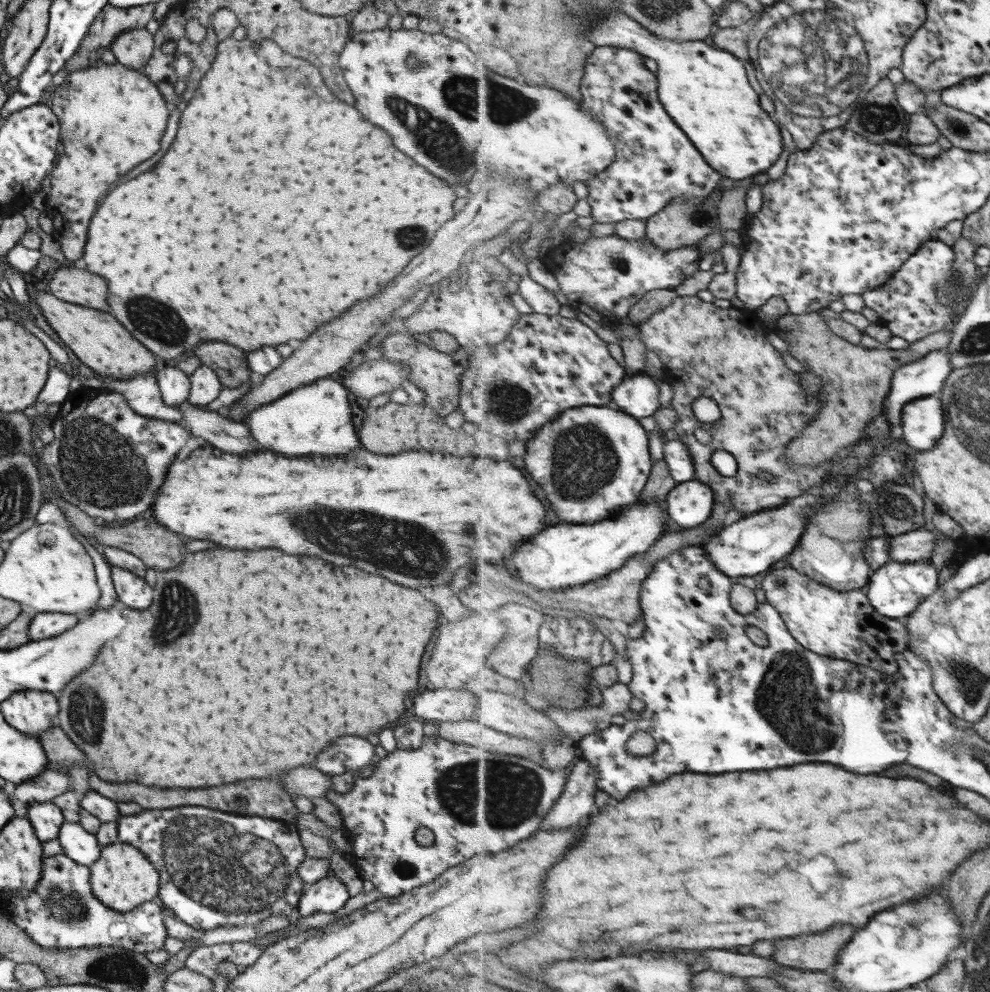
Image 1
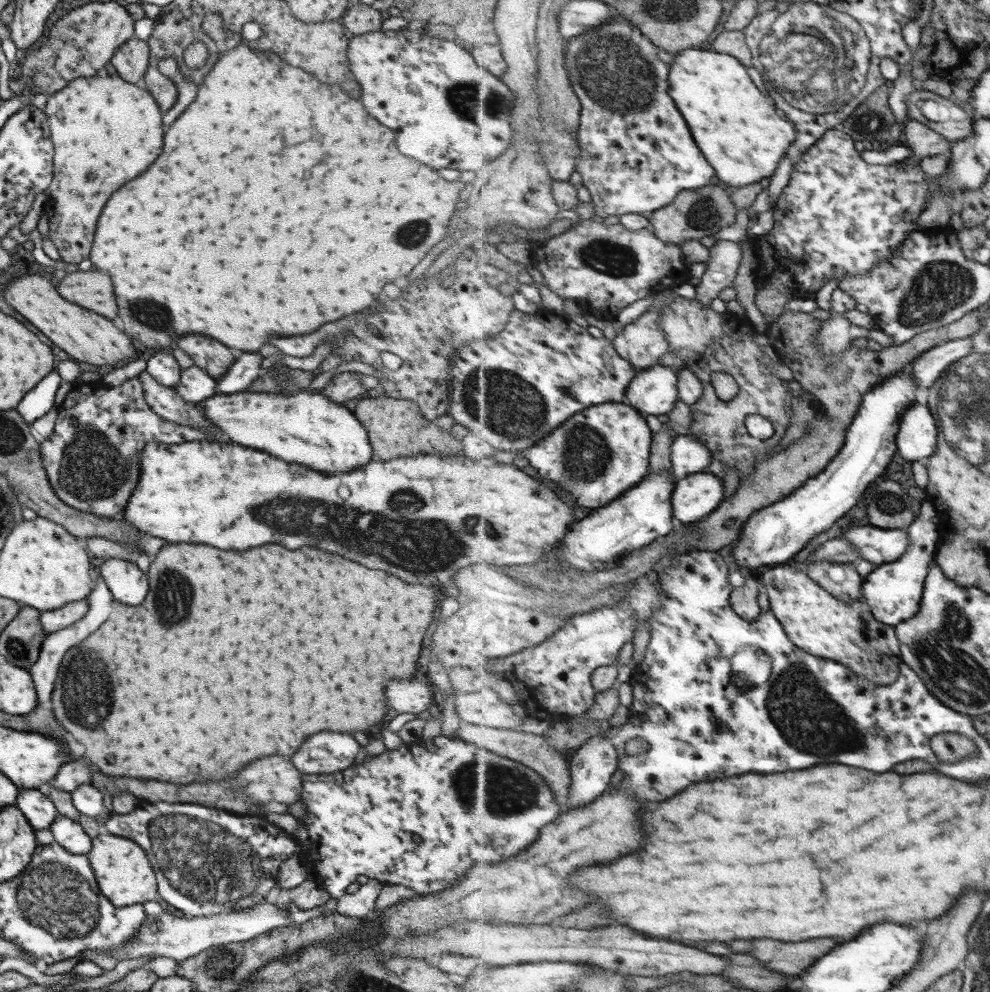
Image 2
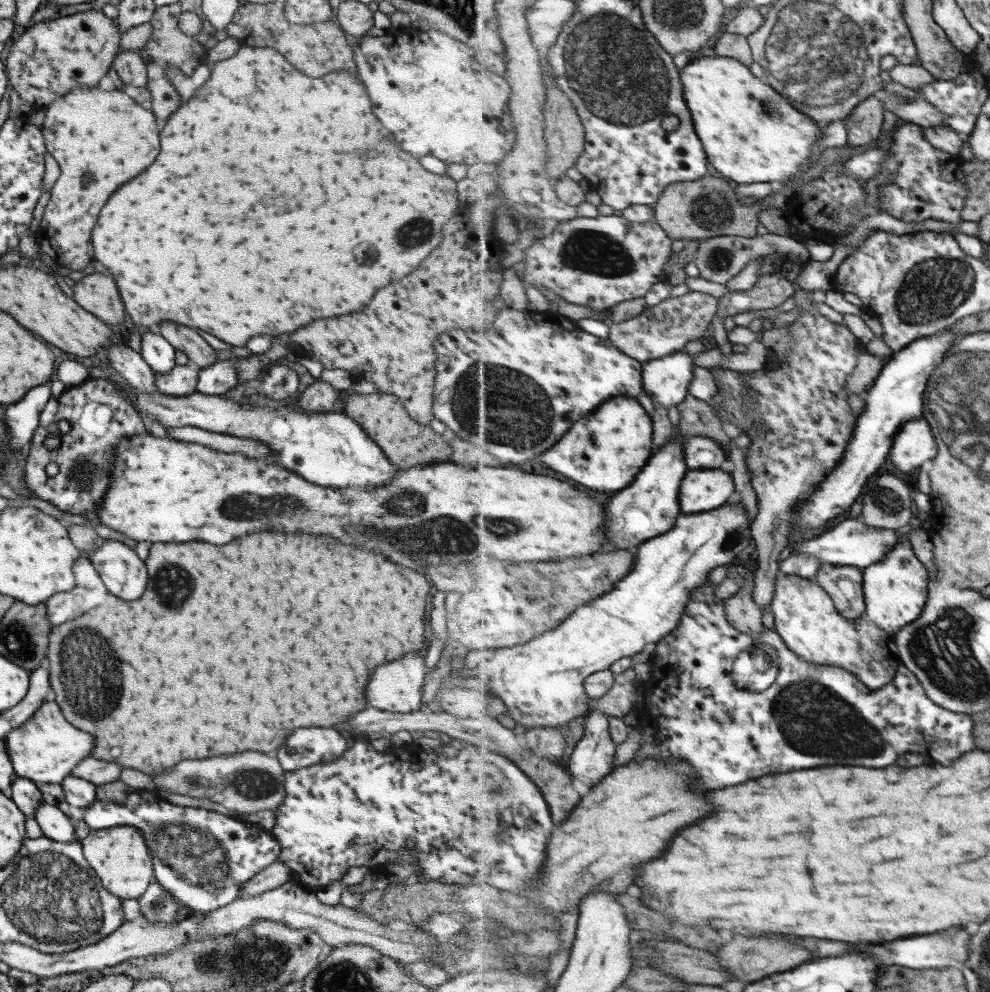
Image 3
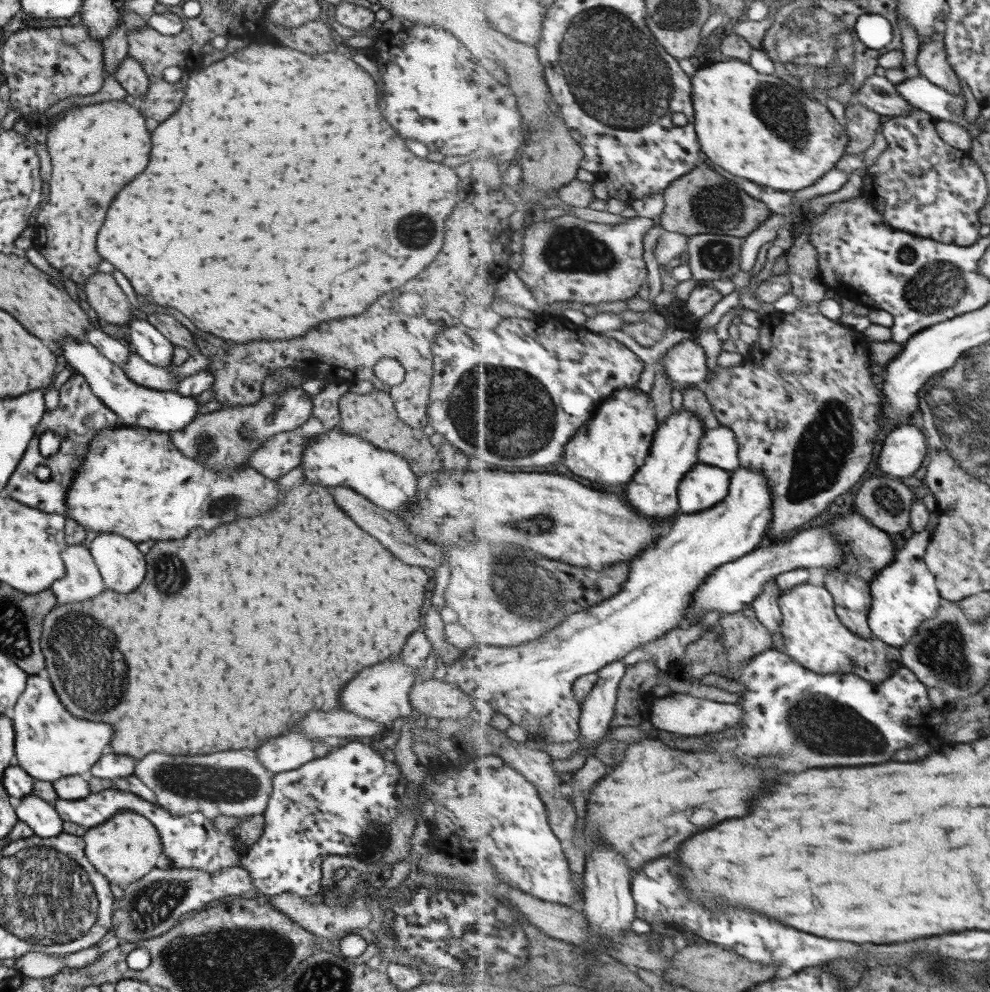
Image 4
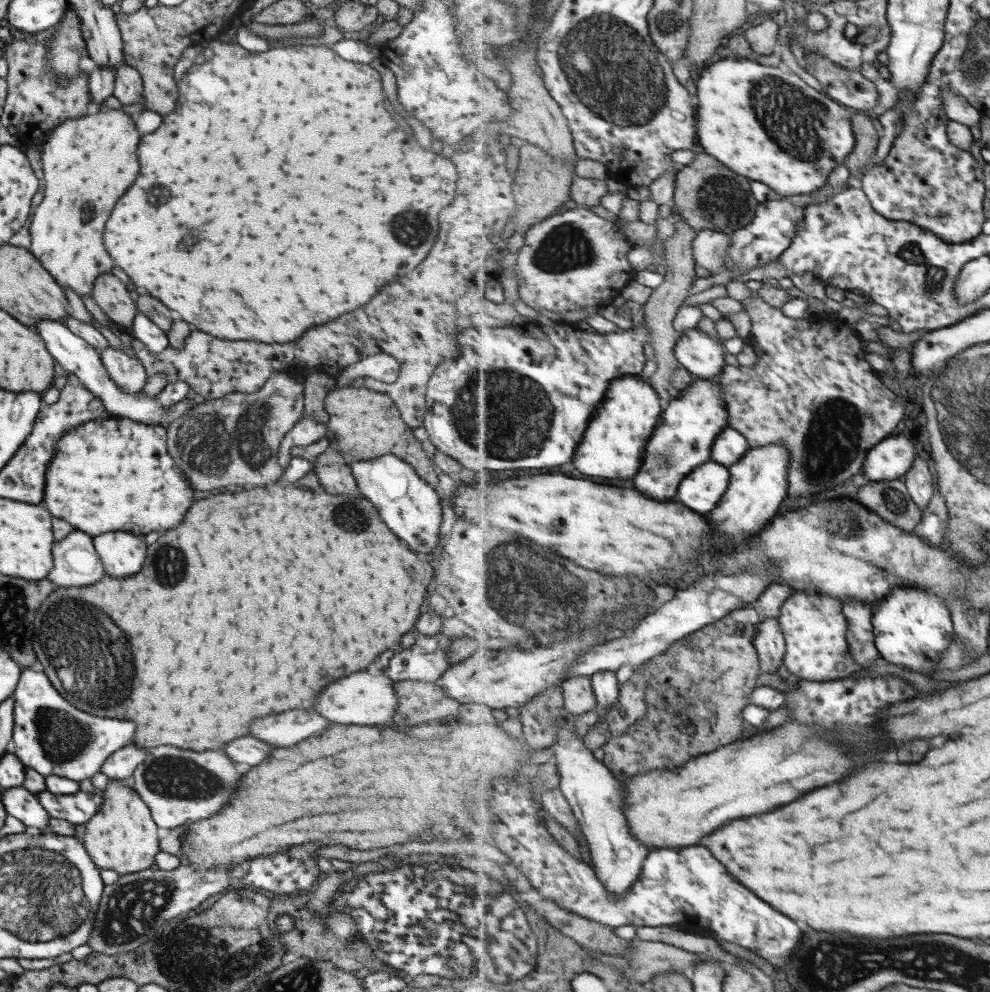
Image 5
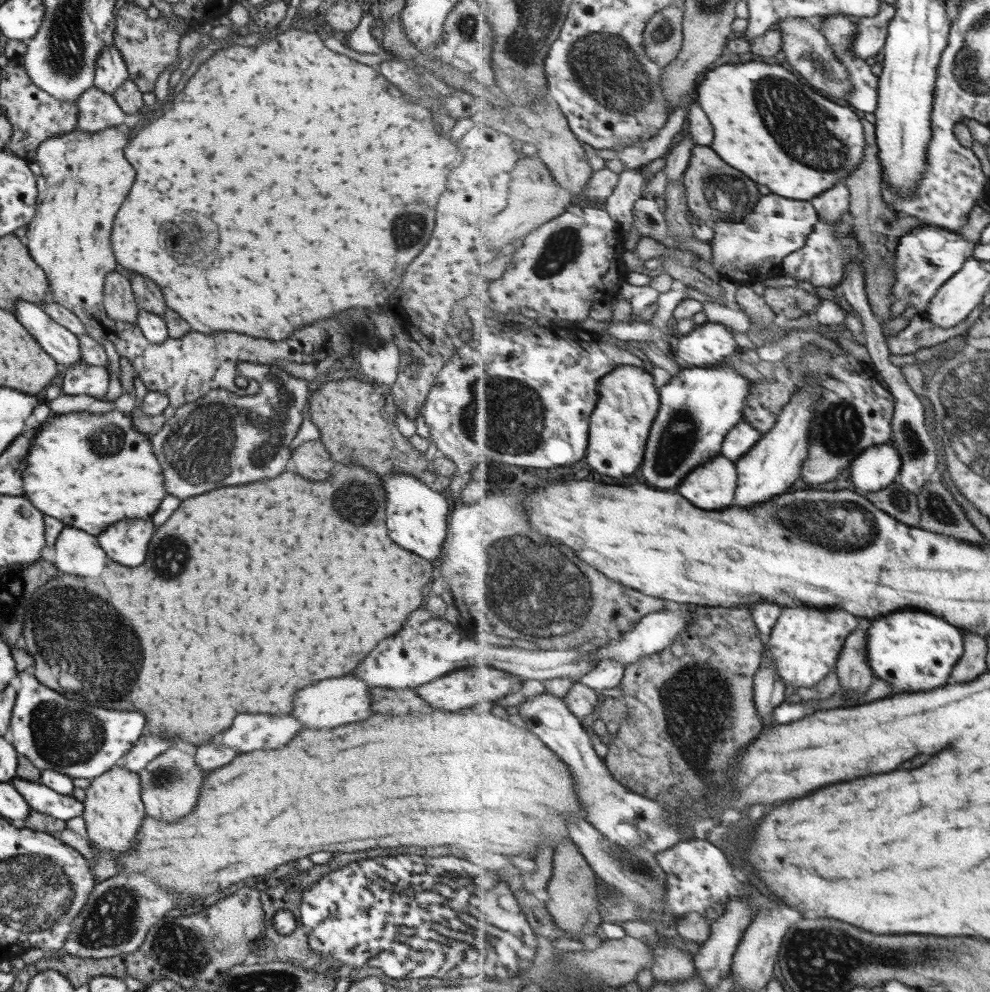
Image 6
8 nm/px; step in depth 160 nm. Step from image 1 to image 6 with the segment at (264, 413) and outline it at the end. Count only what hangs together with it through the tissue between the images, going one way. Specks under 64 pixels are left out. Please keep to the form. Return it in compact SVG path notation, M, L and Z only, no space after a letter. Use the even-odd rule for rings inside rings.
M28 302L15 304L17 305L14 313L18 322L32 334L46 354L66 367L85 363L81 360L80 345L74 333L54 322L40 305ZM394 472L382 476L381 483L388 498L386 502L386 526L388 536L402 548L422 556L425 560L436 563L442 554L443 544L448 532L447 519L454 500L446 493L440 493L416 477Z

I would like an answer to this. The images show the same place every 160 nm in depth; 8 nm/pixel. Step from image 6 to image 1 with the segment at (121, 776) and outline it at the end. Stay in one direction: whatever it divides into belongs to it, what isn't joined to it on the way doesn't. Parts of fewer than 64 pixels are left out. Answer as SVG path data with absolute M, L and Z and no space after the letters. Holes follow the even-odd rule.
M116 842L101 848L98 860L89 866L90 884L94 896L104 906L125 913L133 911L146 901L156 898L159 891L159 872L138 848Z

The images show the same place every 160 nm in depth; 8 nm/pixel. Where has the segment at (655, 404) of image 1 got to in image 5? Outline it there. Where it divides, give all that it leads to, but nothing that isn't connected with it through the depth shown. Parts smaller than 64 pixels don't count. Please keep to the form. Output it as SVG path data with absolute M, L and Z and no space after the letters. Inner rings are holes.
M688 329L677 344L682 366L698 378L716 378L726 367L724 344L701 329Z

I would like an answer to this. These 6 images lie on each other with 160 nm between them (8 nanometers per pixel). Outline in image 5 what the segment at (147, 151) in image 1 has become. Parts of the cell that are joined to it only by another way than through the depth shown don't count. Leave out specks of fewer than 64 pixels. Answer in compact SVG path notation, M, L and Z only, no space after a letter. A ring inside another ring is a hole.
M109 108L90 111L84 117L69 118L55 127L45 139L41 151L44 193L41 203L32 212L29 251L60 286L72 288L80 297L91 296L96 278L112 270L112 258L102 244L102 232L112 208L138 176L138 142L140 132L132 117L123 110Z

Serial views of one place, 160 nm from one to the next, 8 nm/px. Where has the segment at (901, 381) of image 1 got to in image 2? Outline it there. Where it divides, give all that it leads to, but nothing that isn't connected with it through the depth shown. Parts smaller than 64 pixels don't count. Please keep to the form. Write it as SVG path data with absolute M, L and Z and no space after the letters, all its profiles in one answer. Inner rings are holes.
M971 338L947 342L924 353L912 365L912 374L917 376L919 386L930 389L954 362L974 352L974 341Z

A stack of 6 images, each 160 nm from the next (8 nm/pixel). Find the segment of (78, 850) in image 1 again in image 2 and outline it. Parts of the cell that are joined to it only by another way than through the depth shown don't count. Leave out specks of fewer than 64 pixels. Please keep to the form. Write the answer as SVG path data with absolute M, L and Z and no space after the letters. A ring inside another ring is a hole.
M58 814L49 830L54 836L54 841L68 852L85 855L90 852L92 838L84 833L84 828L77 821Z

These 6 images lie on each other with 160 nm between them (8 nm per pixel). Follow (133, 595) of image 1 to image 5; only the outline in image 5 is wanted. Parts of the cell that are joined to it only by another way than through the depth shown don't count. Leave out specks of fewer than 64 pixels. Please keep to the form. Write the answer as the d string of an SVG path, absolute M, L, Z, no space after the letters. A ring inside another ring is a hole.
M106 532L93 537L93 545L112 578L130 578L142 570L146 558L146 542L131 532Z

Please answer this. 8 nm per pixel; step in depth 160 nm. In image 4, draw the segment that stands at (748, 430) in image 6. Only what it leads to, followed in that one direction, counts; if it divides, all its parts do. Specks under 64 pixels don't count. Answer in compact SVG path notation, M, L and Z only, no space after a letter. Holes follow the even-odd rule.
M726 426L709 429L701 444L701 462L735 471L741 463L741 444L734 430Z

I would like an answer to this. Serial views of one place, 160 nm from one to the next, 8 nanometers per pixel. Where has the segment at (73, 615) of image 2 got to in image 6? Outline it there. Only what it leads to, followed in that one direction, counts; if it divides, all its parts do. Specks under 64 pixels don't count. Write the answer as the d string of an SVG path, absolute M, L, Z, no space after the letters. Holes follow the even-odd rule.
M64 527L56 539L54 563L59 573L84 578L100 577L108 559L97 536L74 527Z

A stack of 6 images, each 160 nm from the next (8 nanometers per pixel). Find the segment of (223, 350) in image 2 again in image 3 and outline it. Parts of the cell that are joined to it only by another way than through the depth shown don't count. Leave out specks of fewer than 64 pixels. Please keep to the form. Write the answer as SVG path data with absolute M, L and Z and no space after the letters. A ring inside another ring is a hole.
M162 322L159 333L175 350L187 355L192 366L203 369L217 362L218 353L214 352L214 348L210 348L208 342L194 330L178 326L174 322Z

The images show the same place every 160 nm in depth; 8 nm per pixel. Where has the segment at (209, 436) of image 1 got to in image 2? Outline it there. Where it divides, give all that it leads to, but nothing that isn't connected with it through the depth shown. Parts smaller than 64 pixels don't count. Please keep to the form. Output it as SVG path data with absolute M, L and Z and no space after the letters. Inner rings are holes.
M146 369L137 377L142 383L145 401L158 416L170 422L205 430L212 441L230 442L224 432L205 418L196 403L184 400L175 389L161 385L146 372Z

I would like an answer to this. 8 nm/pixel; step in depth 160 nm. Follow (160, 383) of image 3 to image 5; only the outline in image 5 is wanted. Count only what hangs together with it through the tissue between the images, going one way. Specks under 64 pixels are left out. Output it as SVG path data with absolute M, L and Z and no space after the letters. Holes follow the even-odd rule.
M112 347L98 352L102 364L118 388L124 390L126 394L134 394L142 390L149 376L137 357L130 357L122 350Z

